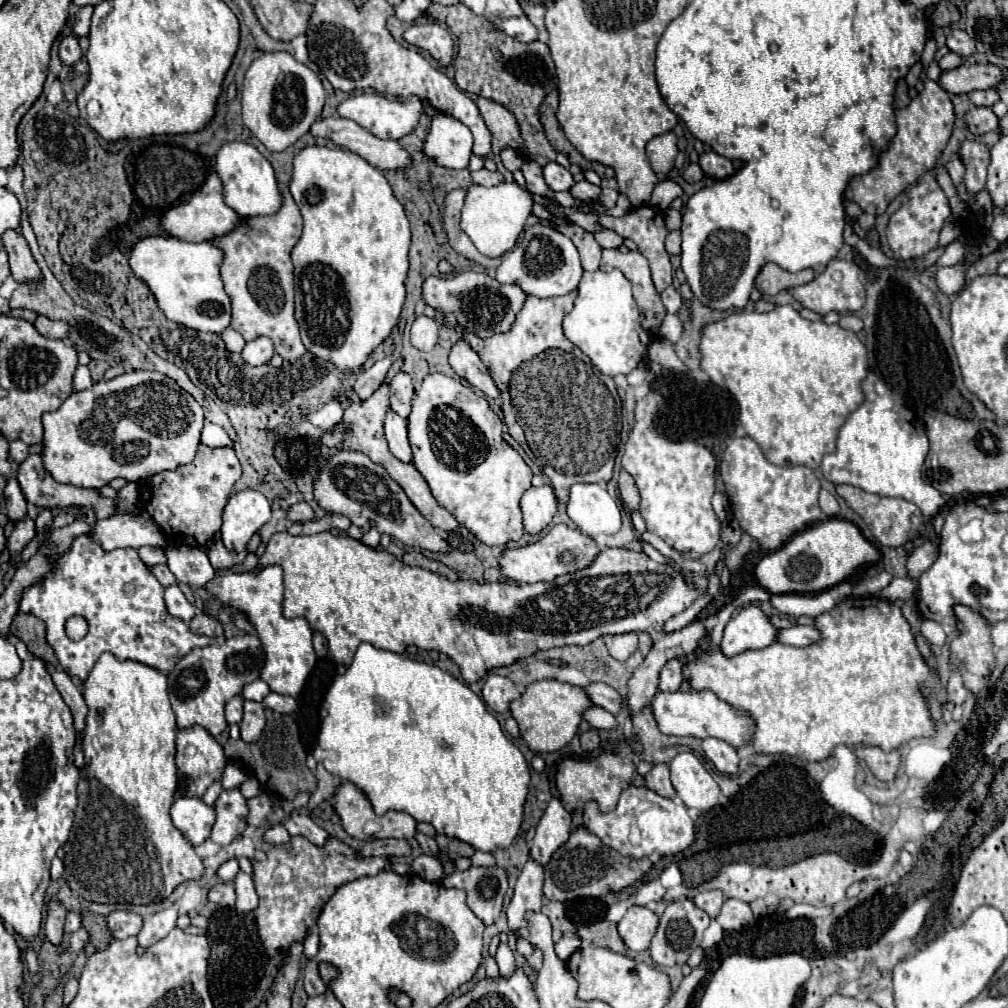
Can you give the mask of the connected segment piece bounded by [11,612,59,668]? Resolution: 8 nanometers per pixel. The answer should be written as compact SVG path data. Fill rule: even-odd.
M19 612L19 614L13 618L11 632L13 632L13 636L17 636L21 642L27 644L29 652L33 652L33 654L39 656L41 660L53 664L55 668L59 666L59 660L55 658L55 652L51 650L51 646L49 646L47 640L45 640L45 622L43 622L43 620L39 620L39 618L33 616L33 614L23 614L23 612Z

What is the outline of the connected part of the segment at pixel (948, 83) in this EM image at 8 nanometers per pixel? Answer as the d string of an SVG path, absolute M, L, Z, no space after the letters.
M973 64L973 66L959 66L953 70L941 72L939 86L949 94L967 94L973 90L985 90L997 86L1005 78L1003 70L993 64Z

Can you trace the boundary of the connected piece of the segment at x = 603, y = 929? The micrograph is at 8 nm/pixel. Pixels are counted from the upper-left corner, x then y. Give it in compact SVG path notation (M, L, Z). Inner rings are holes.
M599 922L599 924L593 924L593 926L579 928L577 934L583 940L589 940L595 946L609 948L609 950L615 950L615 952L621 952L621 954L627 954L627 948L619 940L619 936L615 932L615 924L611 924L611 922Z

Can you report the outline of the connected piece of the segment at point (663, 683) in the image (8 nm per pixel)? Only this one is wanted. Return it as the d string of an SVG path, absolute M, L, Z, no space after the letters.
M669 660L669 662L663 666L661 674L659 674L659 690L663 690L663 692L665 692L665 690L669 690L669 692L679 690L681 682L683 682L681 662L679 662L679 660Z

